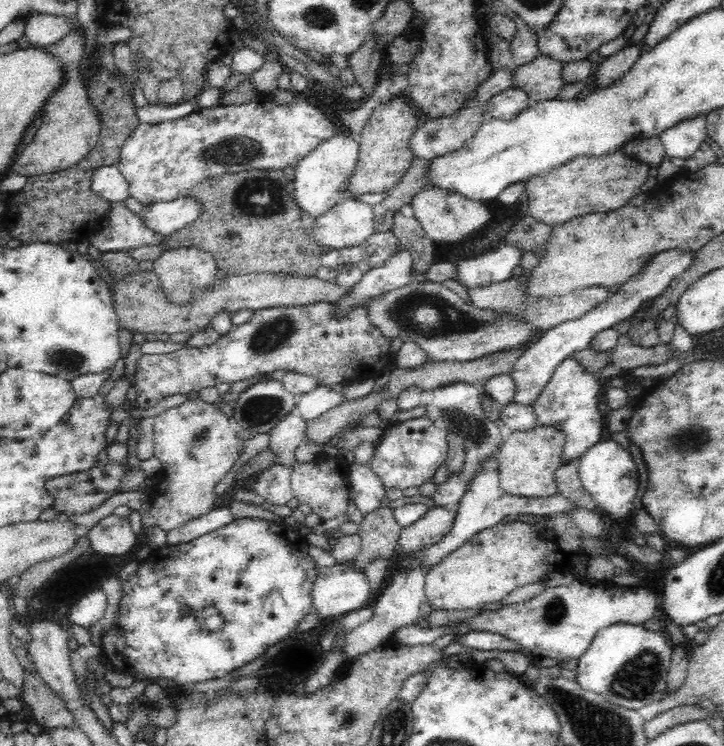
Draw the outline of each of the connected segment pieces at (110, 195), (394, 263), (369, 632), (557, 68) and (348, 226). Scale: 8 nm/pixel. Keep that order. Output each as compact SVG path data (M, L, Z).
M116 165L97 168L91 178L92 191L108 203L124 202L130 196L130 186Z
M399 246L402 251L397 251L386 264L371 268L362 275L360 282L349 288L349 291L333 302L337 318L342 318L350 308L363 306L363 300L380 296L395 288L400 288L412 280L413 269L412 255L408 249Z
M408 568L408 570L398 570L390 584L384 588L379 597L376 597L372 604L372 618L356 626L345 638L345 645L342 648L344 660L348 660L370 652L376 646L386 643L387 639L394 636L398 629L408 626L420 617L420 605L425 600L424 587L426 576L429 570L425 568Z
M539 55L530 64L516 67L512 87L524 91L532 102L554 99L566 84L562 79L563 70L564 64Z
M350 198L315 219L311 240L332 249L359 246L374 234L374 209L370 204Z

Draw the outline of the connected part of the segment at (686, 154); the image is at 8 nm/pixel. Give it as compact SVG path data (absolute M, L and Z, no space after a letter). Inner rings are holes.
M696 116L664 130L659 137L668 157L691 159L707 136L707 116Z

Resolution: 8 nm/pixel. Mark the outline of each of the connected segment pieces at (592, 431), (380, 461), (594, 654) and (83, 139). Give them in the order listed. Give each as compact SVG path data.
M566 358L554 369L548 384L533 402L538 425L554 426L566 435L562 462L579 459L591 446L602 440L604 416L598 410L602 384L595 373L588 372L576 359Z
M428 416L390 423L382 434L382 440L375 445L375 453L368 465L389 488L410 488L428 482L438 467L447 459L448 429L434 422Z
M618 623L598 631L588 650L571 666L577 673L576 682L581 688L600 694L618 706L638 711L644 705L658 702L666 693L672 648L673 644L669 641L666 633L652 632L650 629L644 628L644 625Z
M79 68L67 72L67 78L58 92L46 102L44 114L48 120L40 122L34 140L14 160L12 170L20 176L36 176L66 170L80 162L94 148L101 132L101 120L96 107L90 101L82 82Z

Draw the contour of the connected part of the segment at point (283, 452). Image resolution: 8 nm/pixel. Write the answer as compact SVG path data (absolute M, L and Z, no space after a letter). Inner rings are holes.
M297 408L292 409L269 432L270 450L275 454L277 464L282 466L294 466L296 464L296 448L304 440L306 422L301 417Z

